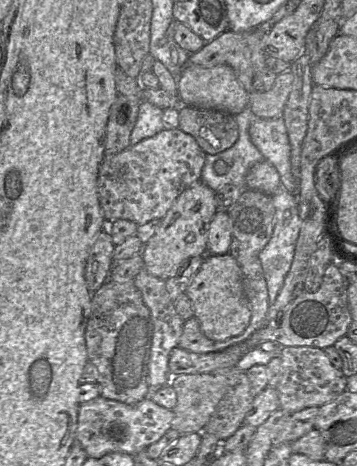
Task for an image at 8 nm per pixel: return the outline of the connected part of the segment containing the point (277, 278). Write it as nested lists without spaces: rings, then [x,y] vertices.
[[[284,190],[283,192],[272,196],[272,201],[275,207],[273,234],[268,244],[259,254],[259,259],[267,283],[269,305],[272,305],[276,301],[276,298],[284,285],[286,275],[291,268],[301,227],[297,196],[295,193]]]

